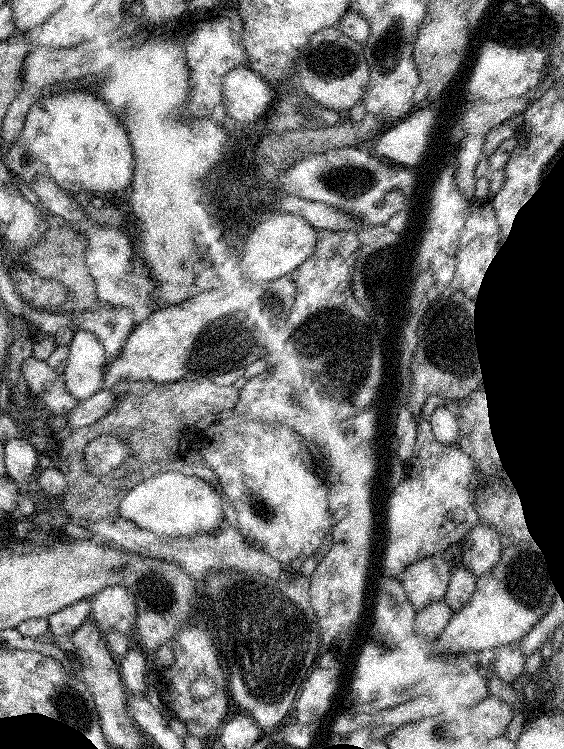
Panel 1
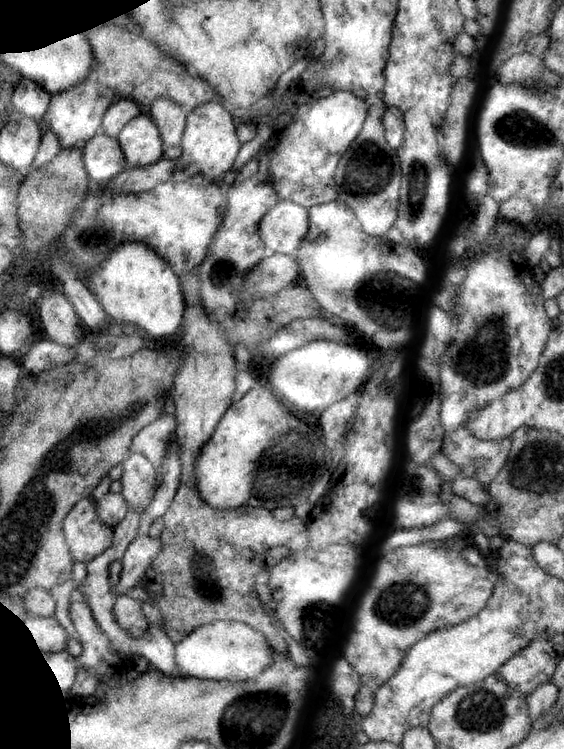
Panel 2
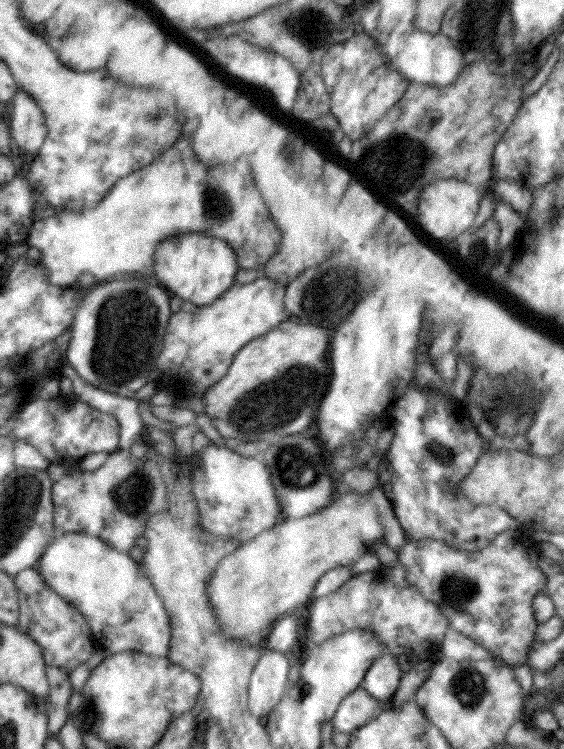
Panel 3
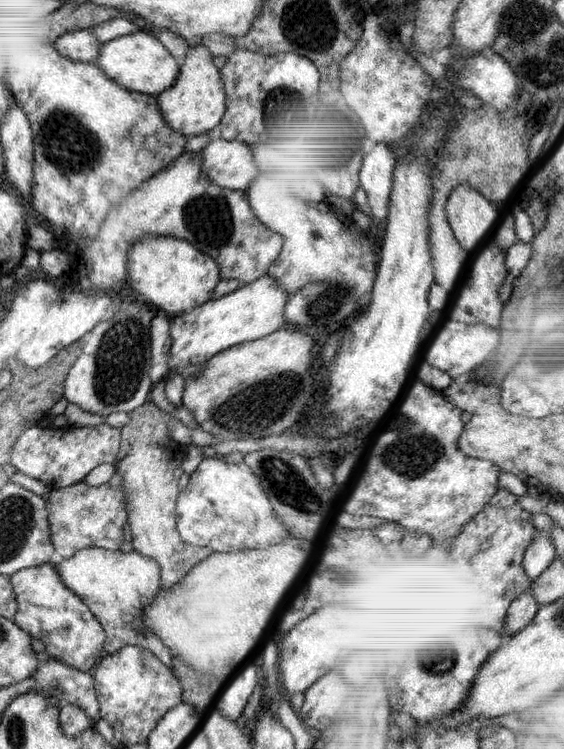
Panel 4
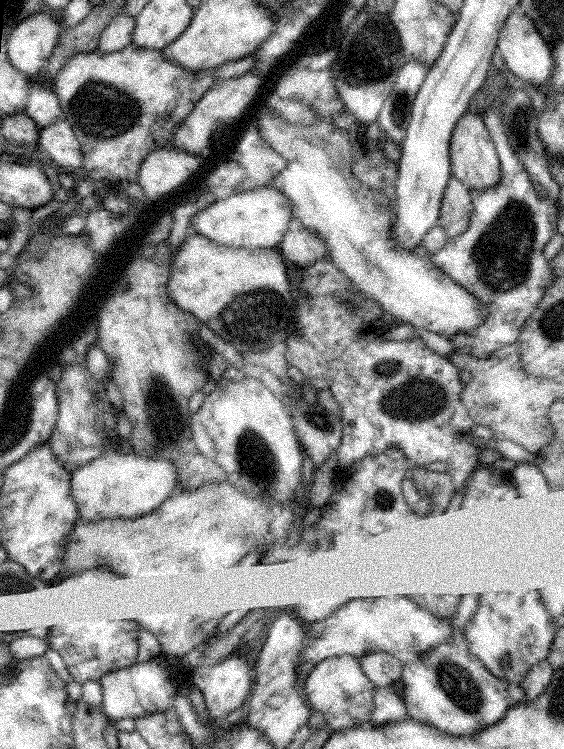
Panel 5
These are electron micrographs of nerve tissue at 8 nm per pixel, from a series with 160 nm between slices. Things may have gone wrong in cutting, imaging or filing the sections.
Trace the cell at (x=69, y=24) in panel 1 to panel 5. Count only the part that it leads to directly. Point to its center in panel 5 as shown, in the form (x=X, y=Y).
(x=119, y=35)

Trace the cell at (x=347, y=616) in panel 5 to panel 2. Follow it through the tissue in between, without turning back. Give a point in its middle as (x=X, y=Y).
(x=528, y=603)

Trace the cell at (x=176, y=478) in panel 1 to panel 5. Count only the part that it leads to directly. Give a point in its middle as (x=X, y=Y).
(x=113, y=487)

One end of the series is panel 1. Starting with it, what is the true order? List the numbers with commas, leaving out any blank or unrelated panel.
1, 2, 5, 4, 3

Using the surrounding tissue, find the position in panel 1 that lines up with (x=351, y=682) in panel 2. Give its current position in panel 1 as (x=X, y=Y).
(x=321, y=605)

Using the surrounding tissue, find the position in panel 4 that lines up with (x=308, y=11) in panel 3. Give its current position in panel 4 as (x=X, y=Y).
(x=314, y=13)

